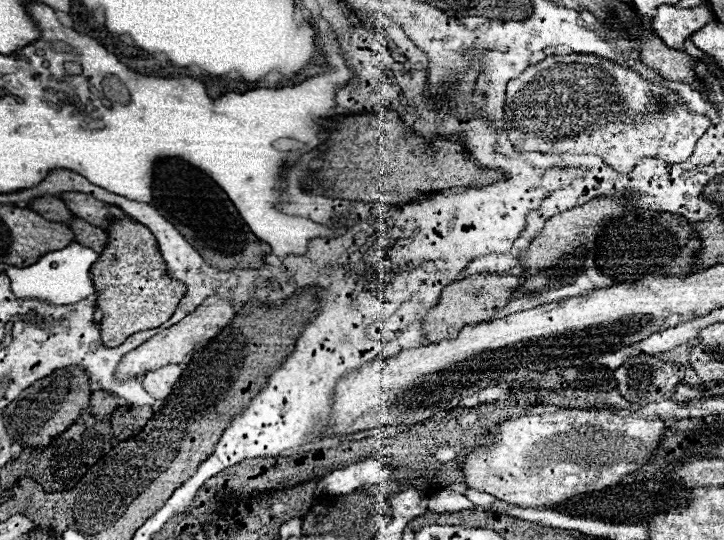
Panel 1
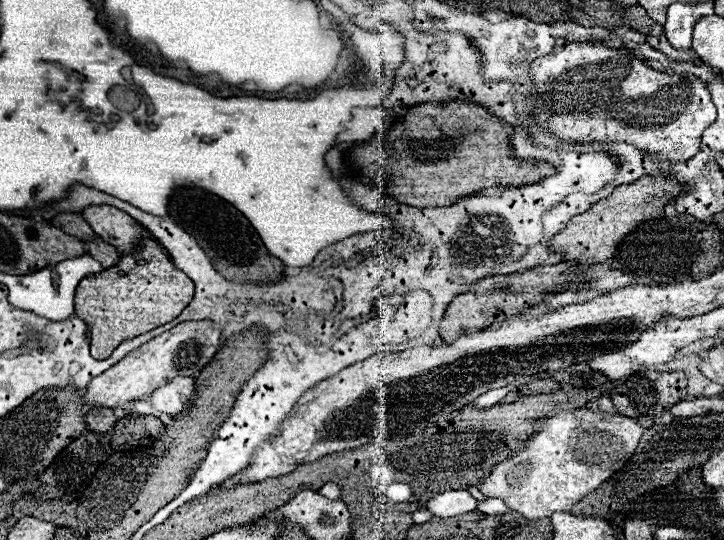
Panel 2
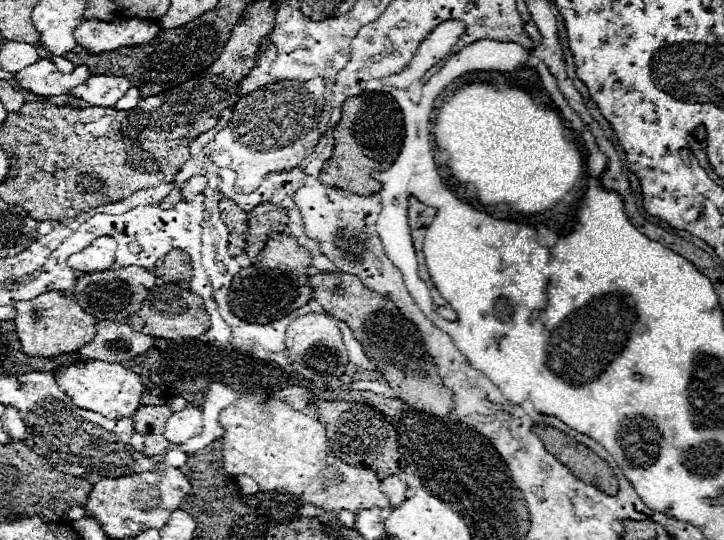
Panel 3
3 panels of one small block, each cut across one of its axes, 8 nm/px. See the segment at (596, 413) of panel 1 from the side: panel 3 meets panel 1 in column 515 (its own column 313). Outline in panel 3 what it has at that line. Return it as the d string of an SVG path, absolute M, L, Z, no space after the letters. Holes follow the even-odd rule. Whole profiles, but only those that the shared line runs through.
M243 394L240 400L232 402L232 406L224 408L220 414L220 424L224 428L224 468L232 476L246 474L254 478L260 486L260 490L286 490L294 496L300 496L302 500L326 508L326 510L362 510L362 508L388 508L388 498L380 492L380 478L368 470L358 468L350 470L350 466L338 458L332 458L328 452L328 438L324 432L322 422L308 416L306 412L294 410L268 394Z

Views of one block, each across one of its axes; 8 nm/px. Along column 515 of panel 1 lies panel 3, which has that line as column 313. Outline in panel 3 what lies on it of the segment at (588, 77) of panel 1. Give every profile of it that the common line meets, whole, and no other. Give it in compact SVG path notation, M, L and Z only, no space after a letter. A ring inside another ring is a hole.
M314 78L308 82L282 80L270 84L268 90L254 90L234 104L234 122L220 130L214 140L202 148L202 152L208 154L208 158L212 158L218 166L232 168L236 172L236 192L250 194L260 186L268 172L290 170L312 154L314 146L322 138L320 128L324 112L324 92L326 84L322 78Z

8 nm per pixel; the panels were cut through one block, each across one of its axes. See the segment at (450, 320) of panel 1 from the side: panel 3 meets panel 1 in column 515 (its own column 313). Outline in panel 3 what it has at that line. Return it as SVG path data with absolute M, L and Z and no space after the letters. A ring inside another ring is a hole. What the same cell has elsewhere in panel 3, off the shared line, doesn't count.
M346 272L314 274L310 276L310 286L314 290L314 300L320 302L326 312L348 324L366 356L376 362L378 370L386 376L398 398L422 412L448 416L452 408L452 392L442 386L436 366L432 364L416 328L402 318L398 308L388 298L366 290L356 276Z

